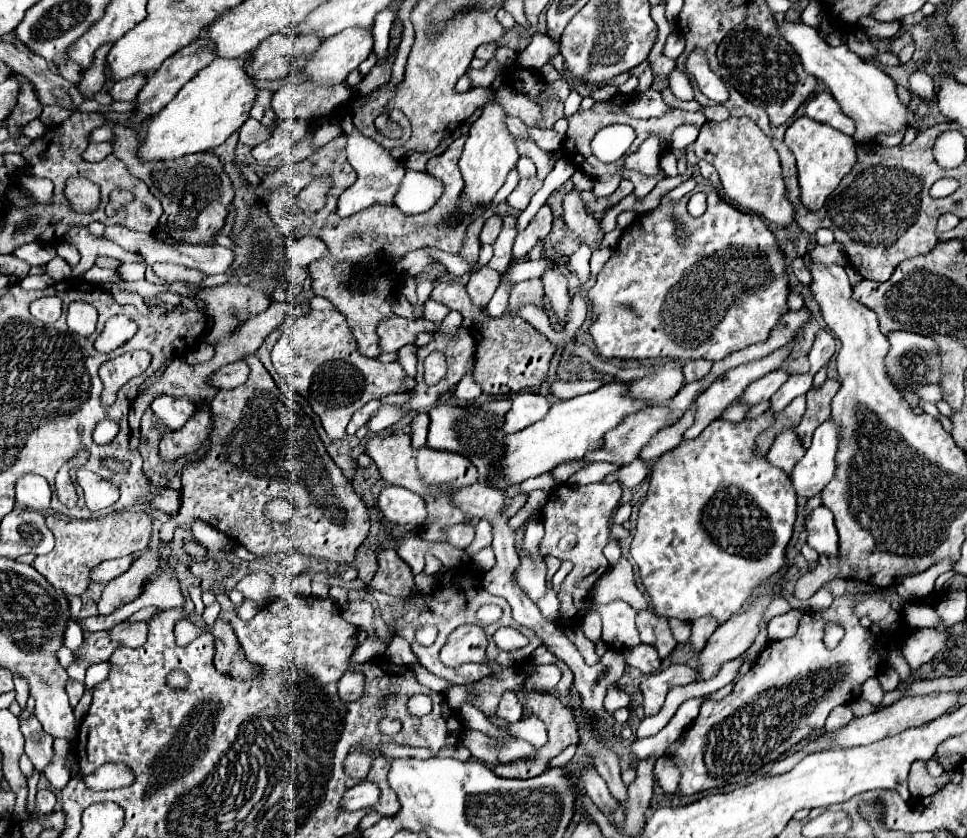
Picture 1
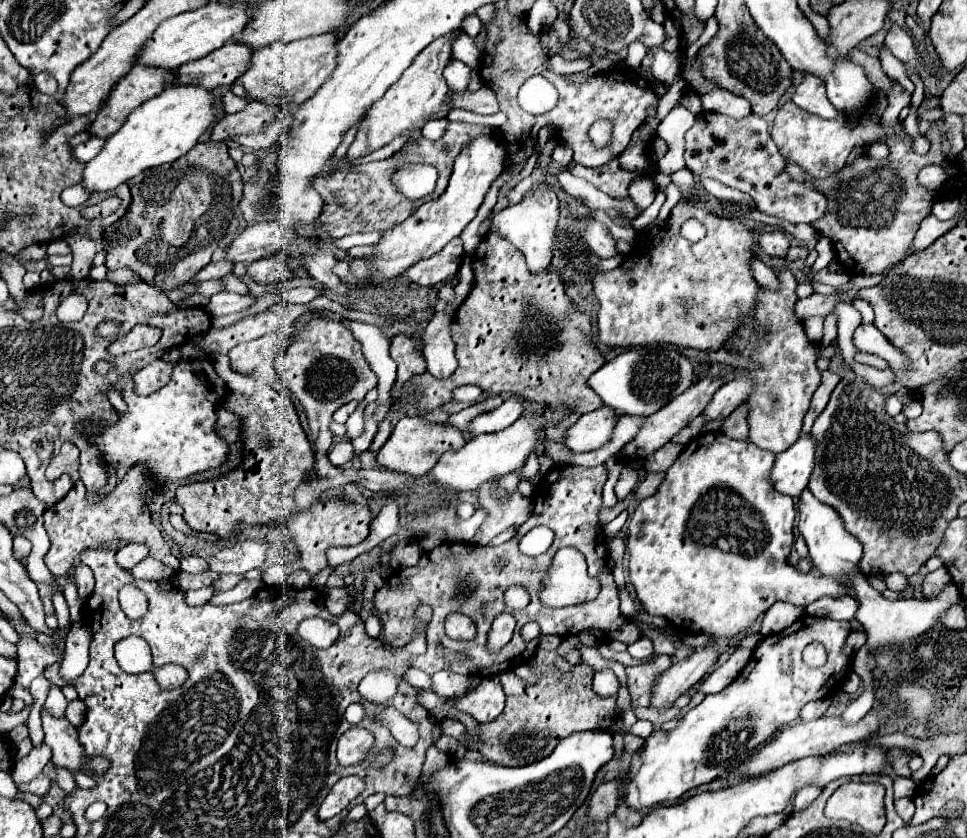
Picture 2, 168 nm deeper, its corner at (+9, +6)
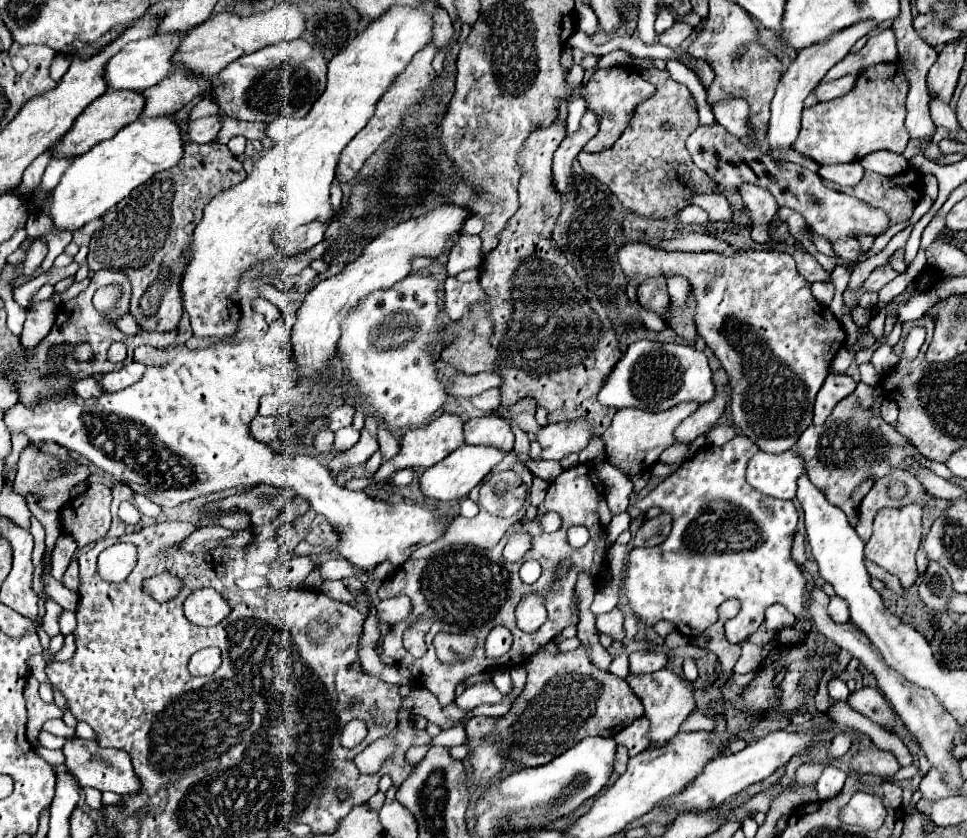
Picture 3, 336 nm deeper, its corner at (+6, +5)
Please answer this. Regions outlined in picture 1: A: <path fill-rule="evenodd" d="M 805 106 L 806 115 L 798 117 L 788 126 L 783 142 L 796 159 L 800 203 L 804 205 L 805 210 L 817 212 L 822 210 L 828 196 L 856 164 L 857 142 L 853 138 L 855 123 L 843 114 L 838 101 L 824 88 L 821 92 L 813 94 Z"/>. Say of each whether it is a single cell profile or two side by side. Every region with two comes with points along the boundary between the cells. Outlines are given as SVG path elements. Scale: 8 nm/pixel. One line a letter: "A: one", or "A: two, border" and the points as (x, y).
A: two, border (805, 116), (823, 122), (852, 136)

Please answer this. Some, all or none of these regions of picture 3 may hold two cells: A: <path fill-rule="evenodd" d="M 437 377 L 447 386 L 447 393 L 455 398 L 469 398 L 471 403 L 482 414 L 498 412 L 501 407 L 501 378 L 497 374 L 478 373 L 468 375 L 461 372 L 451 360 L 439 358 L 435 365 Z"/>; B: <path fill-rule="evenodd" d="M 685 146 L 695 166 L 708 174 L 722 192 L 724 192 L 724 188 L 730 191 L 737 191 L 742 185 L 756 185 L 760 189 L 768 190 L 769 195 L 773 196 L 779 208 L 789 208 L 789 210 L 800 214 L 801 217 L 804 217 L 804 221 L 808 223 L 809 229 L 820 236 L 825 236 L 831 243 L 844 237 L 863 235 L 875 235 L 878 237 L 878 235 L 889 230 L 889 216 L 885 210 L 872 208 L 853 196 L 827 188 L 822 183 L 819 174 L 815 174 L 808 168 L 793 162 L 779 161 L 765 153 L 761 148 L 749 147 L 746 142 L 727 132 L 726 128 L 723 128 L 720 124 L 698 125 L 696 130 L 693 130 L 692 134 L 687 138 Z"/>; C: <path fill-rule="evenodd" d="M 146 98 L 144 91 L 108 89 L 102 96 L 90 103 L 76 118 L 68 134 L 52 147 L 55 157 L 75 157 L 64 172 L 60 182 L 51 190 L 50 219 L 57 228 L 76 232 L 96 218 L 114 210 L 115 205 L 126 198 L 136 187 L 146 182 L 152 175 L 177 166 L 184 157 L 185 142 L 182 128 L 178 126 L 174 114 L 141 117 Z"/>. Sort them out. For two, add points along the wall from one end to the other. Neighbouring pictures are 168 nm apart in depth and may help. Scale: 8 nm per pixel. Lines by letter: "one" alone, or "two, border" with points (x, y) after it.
A: two, border (498, 388), (490, 387), (470, 398)
B: one
C: two, border (140, 117), (129, 121), (114, 135), (96, 143), (75, 157)

